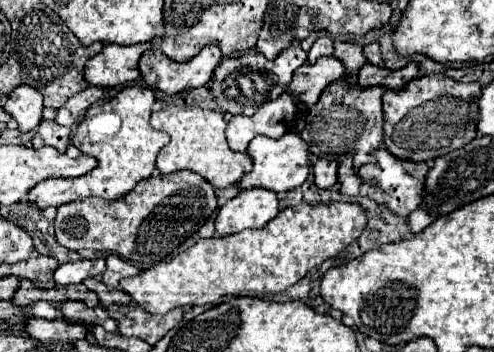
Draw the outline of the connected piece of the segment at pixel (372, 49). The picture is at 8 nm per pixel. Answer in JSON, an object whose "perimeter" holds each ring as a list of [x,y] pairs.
{"perimeter":[[[377,42],[367,44],[367,46],[363,48],[363,52],[365,52],[365,58],[367,58],[369,64],[375,64],[375,66],[381,66],[381,64],[383,64],[381,52],[379,52],[379,44],[377,44]]]}

